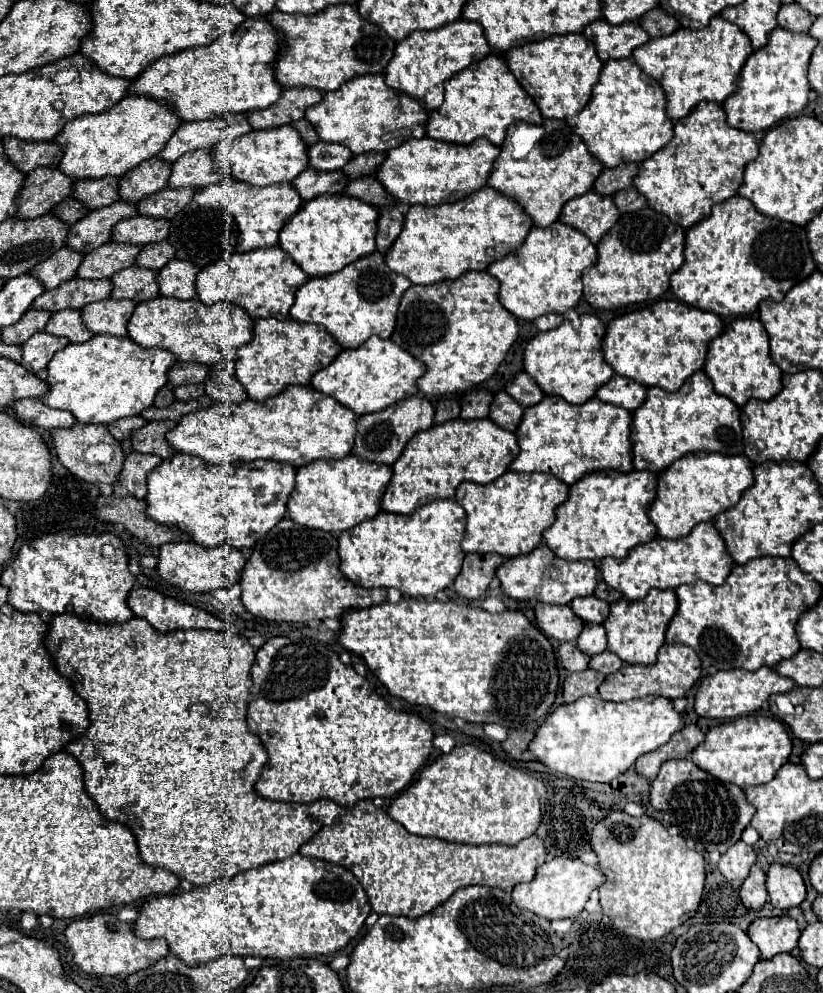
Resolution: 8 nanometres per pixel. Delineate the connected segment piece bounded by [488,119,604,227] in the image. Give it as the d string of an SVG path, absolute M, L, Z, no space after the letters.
M544 119L544 137L532 147L524 159L498 157L488 175L488 187L512 197L526 215L530 215L534 227L552 225L566 201L576 195L584 195L592 189L596 175L604 169L602 163L590 155L582 139L558 119Z

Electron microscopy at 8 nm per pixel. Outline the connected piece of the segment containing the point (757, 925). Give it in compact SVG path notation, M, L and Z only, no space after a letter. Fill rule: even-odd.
M760 917L750 923L748 937L760 949L760 959L772 959L778 953L790 953L798 945L798 923L788 917Z

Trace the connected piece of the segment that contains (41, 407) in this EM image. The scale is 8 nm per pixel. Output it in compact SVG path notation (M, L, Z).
M16 399L12 405L16 415L32 427L42 427L42 429L54 429L54 427L72 427L76 419L68 411L60 409L50 409L38 399Z

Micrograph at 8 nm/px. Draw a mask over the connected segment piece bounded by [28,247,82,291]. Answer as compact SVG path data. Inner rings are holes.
M62 247L50 259L32 267L28 273L36 277L44 285L44 289L50 291L60 283L72 279L76 275L76 267L80 265L80 261L82 261L82 253L76 253L76 251L72 253L72 249Z

